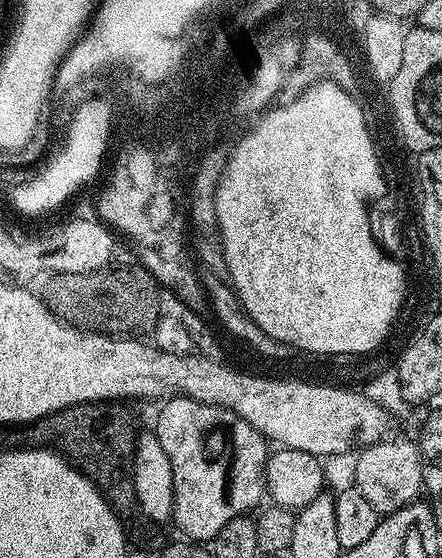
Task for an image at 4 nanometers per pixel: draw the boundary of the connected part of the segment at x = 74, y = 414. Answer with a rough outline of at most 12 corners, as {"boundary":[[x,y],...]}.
{"boundary":[[77,404],[19,431],[53,446],[119,517],[139,507],[126,406]]}

